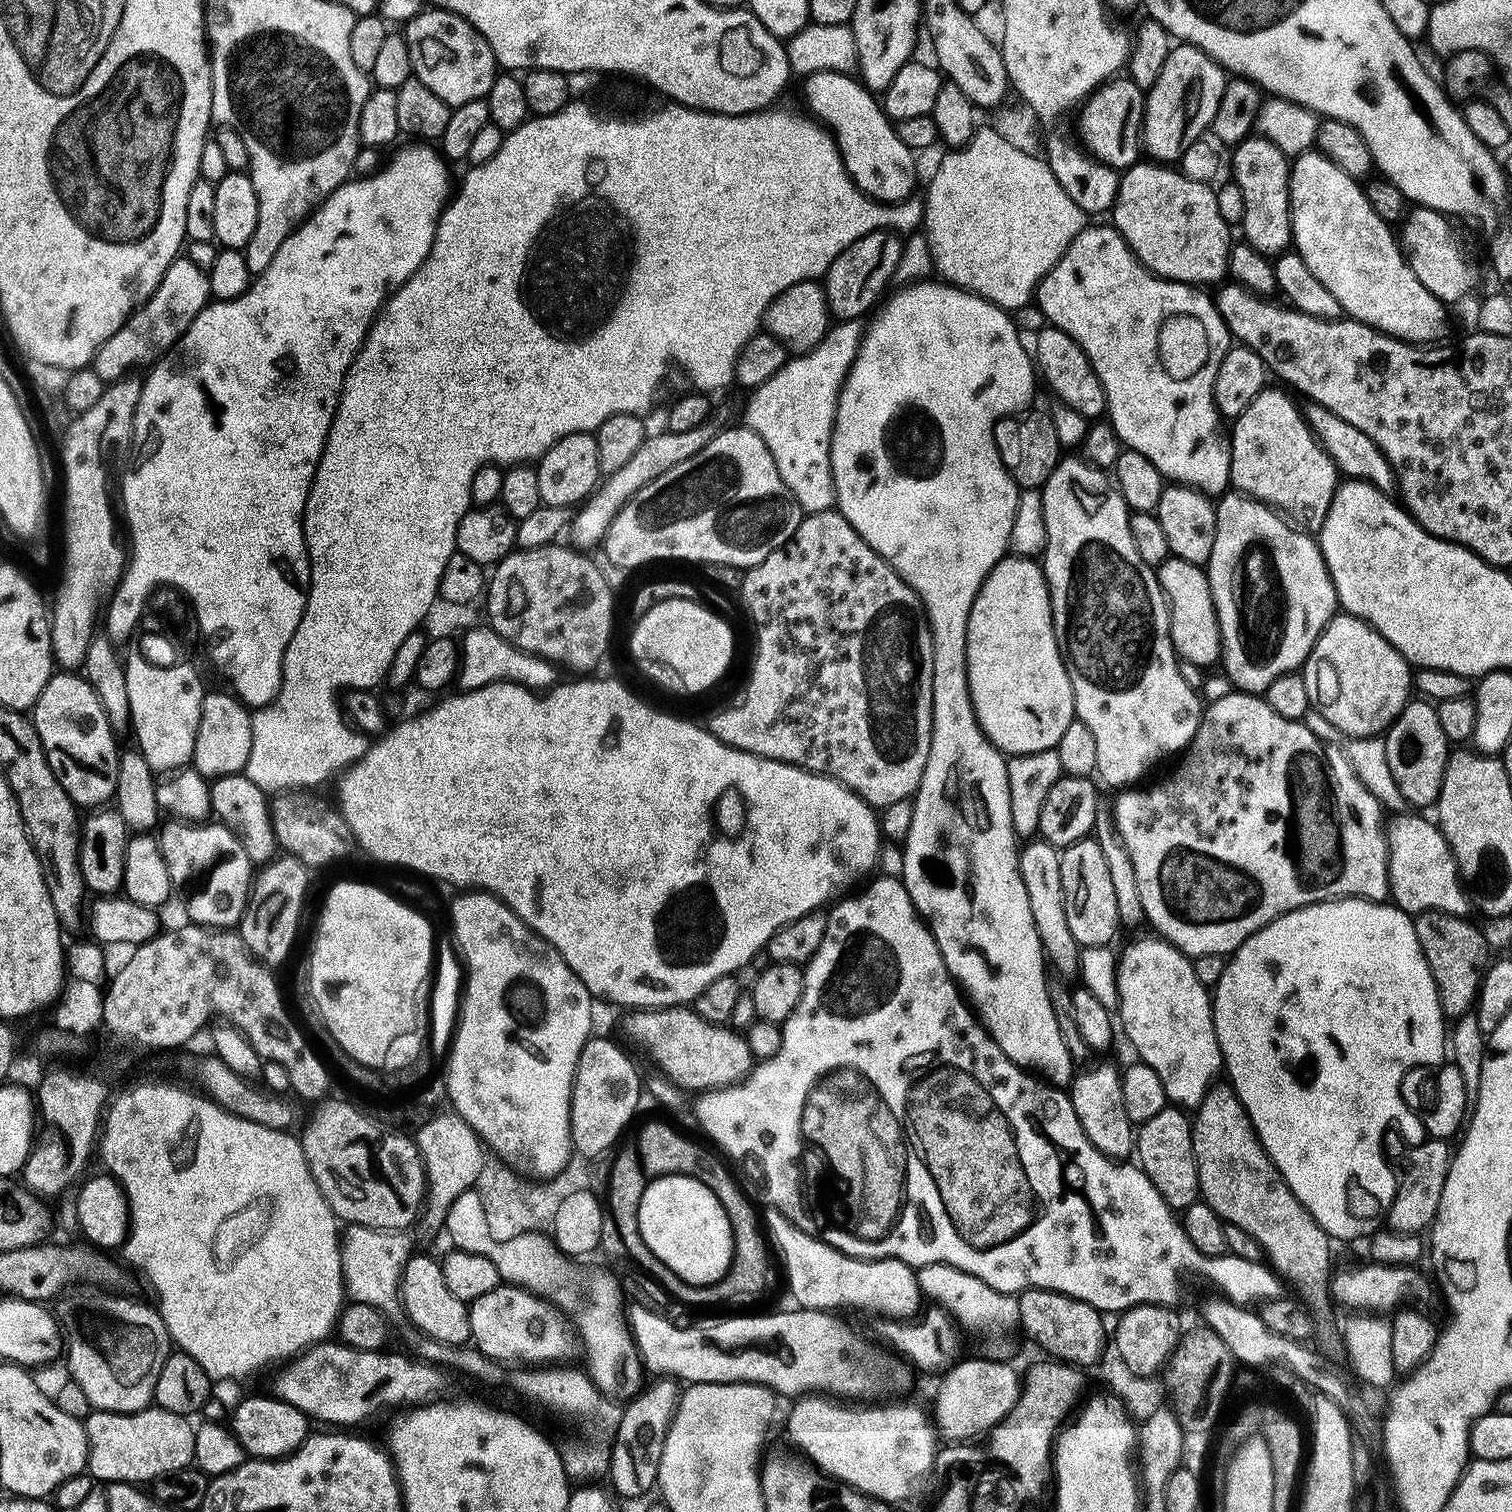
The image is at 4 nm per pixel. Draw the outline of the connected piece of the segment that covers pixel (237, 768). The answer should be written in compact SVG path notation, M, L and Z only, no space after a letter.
M207 693L203 702L192 764L197 775L206 780L241 775L247 769L253 750L253 715L239 699L226 694Z

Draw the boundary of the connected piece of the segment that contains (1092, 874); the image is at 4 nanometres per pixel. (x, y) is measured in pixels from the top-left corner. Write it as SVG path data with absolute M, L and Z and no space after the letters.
M1089 838L1063 849L1062 890L1066 894L1066 919L1070 922L1070 934L1080 943L1081 949L1107 948L1119 932L1122 932L1118 914L1117 895L1106 857L1095 839Z

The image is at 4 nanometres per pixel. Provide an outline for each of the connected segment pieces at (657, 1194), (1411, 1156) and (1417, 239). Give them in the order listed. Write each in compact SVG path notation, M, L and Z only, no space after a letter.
M668 1176L653 1179L642 1198L642 1238L661 1264L670 1266L678 1278L699 1288L716 1284L732 1268L736 1256L733 1229L722 1202L701 1180Z
M1425 1139L1423 1144L1417 1144L1409 1147L1408 1157L1404 1160L1404 1176L1399 1177L1396 1185L1396 1197L1390 1206L1386 1217L1386 1224L1391 1231L1401 1232L1404 1236L1415 1236L1424 1234L1431 1229L1436 1222L1436 1215L1442 1206L1442 1190L1446 1190L1446 1178L1448 1172L1452 1169L1452 1161L1454 1159L1453 1145L1447 1140Z
M1418 206L1407 215L1400 232L1401 245L1409 259L1410 269L1426 286L1426 290L1448 306L1472 293L1482 278L1479 266L1466 256L1464 246L1451 224L1443 213Z

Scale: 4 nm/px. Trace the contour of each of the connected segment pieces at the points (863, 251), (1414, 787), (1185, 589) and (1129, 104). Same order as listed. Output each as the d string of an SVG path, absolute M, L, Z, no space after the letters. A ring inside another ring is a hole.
M875 232L854 242L850 250L837 258L826 277L828 305L832 307L832 315L837 321L863 321L864 315L881 303L880 295L887 290L888 283L891 285L896 279L905 245L905 241L897 233Z
M1419 698L1413 699L1388 729L1384 740L1390 774L1394 774L1394 782L1402 794L1404 804L1413 804L1416 810L1431 809L1437 803L1446 778L1448 757L1454 751L1446 738L1446 730L1442 730L1442 722L1438 722L1436 709L1435 703L1427 704Z
M1169 558L1158 569L1160 585L1168 597L1168 610L1172 613L1172 645L1183 663L1205 670L1219 665L1222 660L1220 624L1216 621L1216 607L1210 590L1207 571L1199 564Z
M1131 78L1113 79L1100 85L1079 109L1079 143L1084 152L1097 164L1123 174L1142 160L1144 135L1145 89L1139 88ZM1118 170L1118 171L1117 171Z

